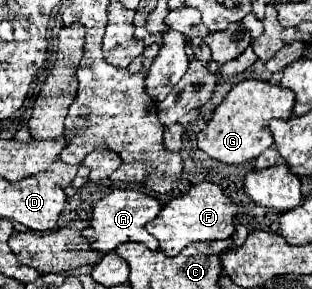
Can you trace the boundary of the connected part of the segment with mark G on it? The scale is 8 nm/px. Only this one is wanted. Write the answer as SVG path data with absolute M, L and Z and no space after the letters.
M245 79L237 83L227 93L227 97L217 105L203 131L197 133L197 145L209 157L221 163L229 165L247 163L273 145L273 135L269 133L269 121L289 119L293 115L293 105L295 105L295 93L291 89L283 89L279 85L271 85L257 79Z

